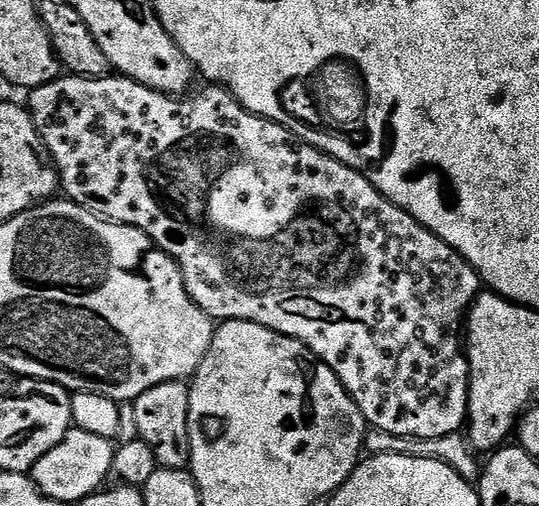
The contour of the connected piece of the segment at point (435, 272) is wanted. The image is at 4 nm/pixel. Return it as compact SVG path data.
M64 74L31 89L27 93L26 107L32 113L34 126L60 175L63 195L103 220L145 232L153 244L179 266L186 294L212 321L253 320L258 326L266 326L305 344L320 361L330 366L330 370L334 370L338 382L342 382L364 415L365 425L386 434L418 438L442 438L460 432L468 418L470 386L468 353L462 347L462 329L469 308L482 291L479 274L468 265L466 258L442 242L442 238L422 227L414 217L406 214L406 210L391 204L361 172L338 162L315 143L299 144L295 140L297 137L283 123L248 112L227 88L208 86L205 92L192 95L168 96L119 74L97 77Z

